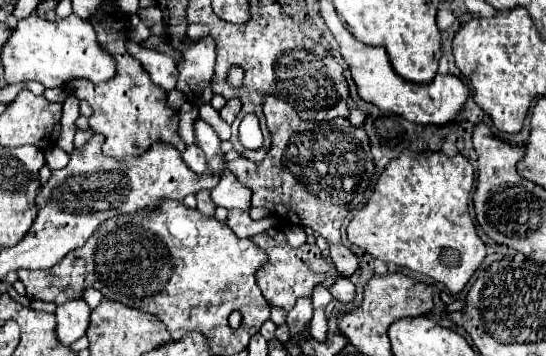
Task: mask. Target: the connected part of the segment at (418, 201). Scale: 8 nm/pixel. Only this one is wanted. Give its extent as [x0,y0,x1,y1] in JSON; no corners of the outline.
[346,150,486,294]

